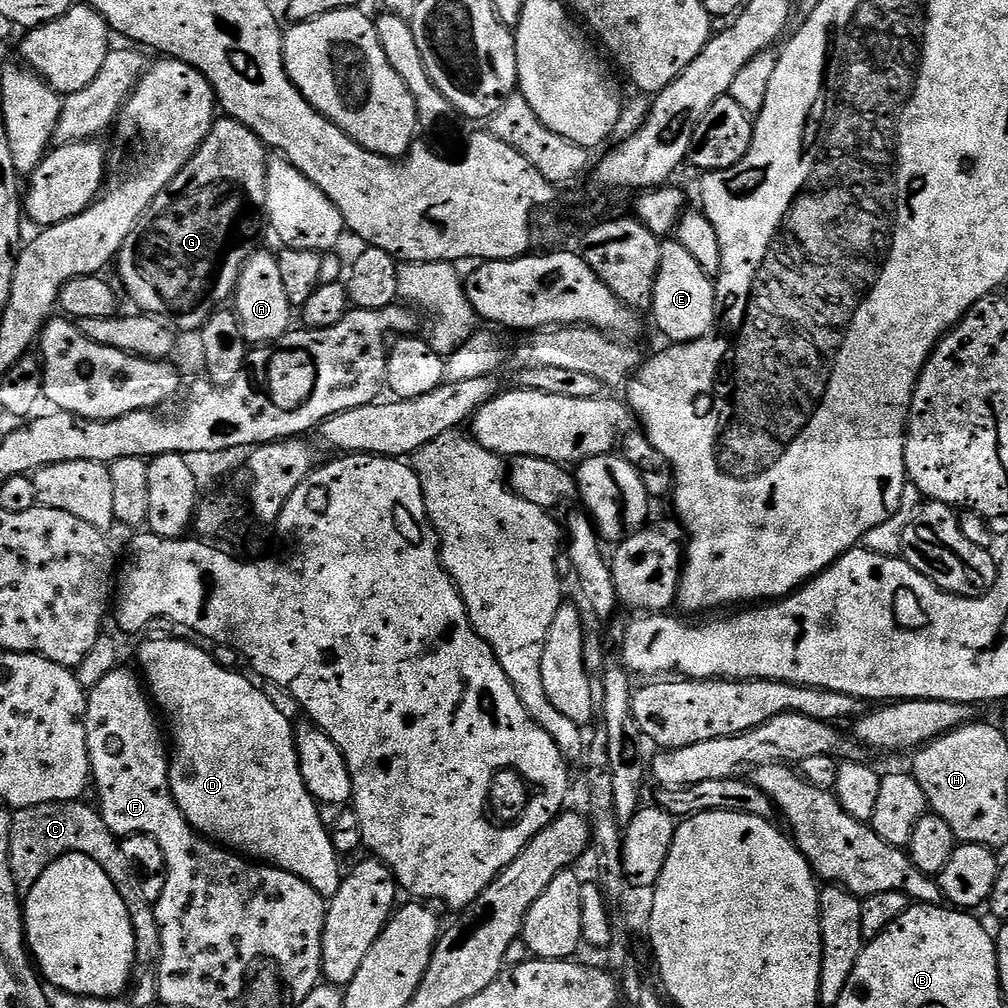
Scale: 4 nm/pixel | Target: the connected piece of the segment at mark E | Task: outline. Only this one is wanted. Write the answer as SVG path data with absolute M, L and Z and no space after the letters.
M675 238L661 243L656 281L652 287L650 316L656 319L656 328L672 344L688 344L702 338L716 324L716 286L694 262L694 257Z

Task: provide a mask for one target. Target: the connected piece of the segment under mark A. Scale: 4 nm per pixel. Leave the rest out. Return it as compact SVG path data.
M253 251L244 264L234 293L234 311L238 326L242 326L242 338L249 346L274 343L293 327L292 316L294 320L294 309L282 287L282 273L278 270L276 256L260 251Z

